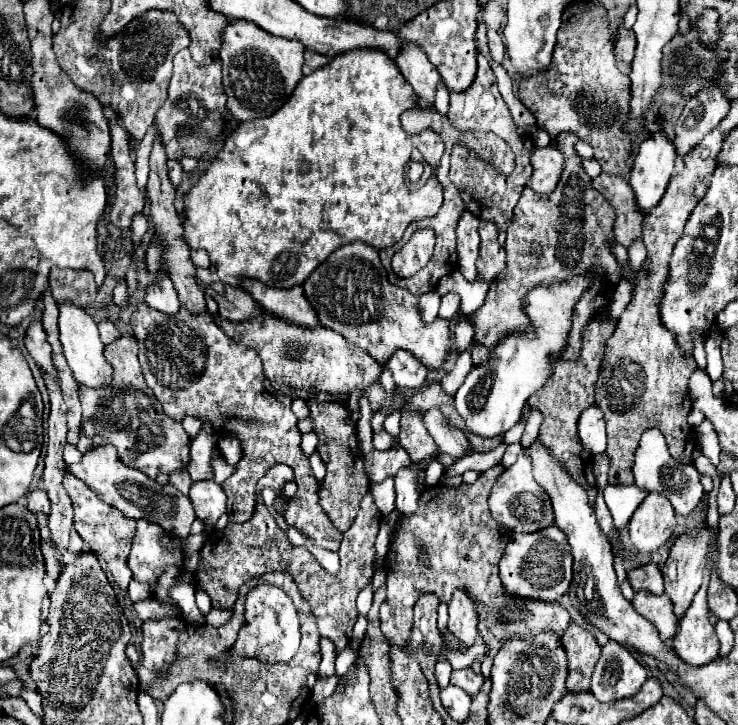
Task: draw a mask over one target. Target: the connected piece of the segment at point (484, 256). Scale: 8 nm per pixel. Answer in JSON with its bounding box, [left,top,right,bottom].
[478,220,506,280]

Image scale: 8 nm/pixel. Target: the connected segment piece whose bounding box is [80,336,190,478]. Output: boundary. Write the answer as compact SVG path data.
M120 336L114 344L104 348L104 356L114 366L114 380L102 390L80 388L82 432L92 438L94 444L114 444L128 466L138 468L150 478L186 468L190 464L190 436L180 422L170 420L160 410L160 404L152 402L154 392L142 378L136 338Z

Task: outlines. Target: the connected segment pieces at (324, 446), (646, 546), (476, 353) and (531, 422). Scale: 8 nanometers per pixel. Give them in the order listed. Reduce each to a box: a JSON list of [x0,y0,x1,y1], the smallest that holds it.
[[306,390,370,532],[630,492,676,554],[470,342,490,366],[522,410,543,448]]

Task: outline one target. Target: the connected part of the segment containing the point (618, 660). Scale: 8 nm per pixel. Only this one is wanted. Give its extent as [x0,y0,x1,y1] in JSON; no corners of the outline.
[592,640,648,702]

